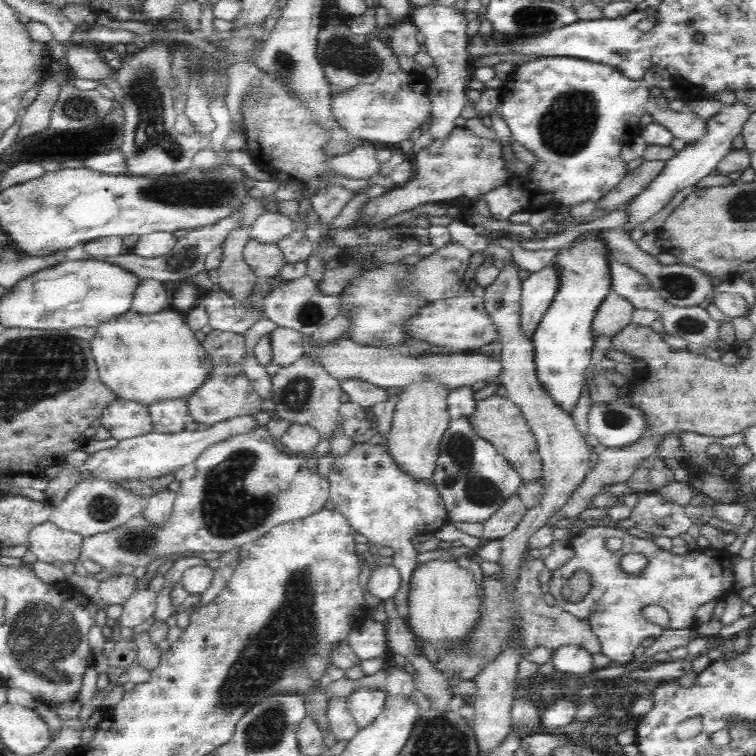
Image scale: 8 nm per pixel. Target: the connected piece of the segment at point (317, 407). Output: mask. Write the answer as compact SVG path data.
M303 354L302 358L293 362L290 366L280 367L278 372L271 376L272 383L272 396L276 404L274 406L275 418L287 420L292 424L309 425L318 431L320 434L320 439L329 441L334 430L339 424L339 409L340 409L340 394L342 394L342 389L340 388L340 381L332 378L327 370L321 364L318 364L309 356L309 354Z

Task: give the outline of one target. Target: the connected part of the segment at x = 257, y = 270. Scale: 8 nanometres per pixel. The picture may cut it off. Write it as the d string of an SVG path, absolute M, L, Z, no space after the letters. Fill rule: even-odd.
M252 238L245 244L243 259L259 280L274 278L287 262L277 244L264 244Z

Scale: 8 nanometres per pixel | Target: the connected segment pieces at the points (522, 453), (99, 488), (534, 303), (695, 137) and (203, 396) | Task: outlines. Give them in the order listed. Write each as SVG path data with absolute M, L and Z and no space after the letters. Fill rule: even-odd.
M494 394L477 401L474 415L471 418L471 427L472 431L490 442L499 454L507 459L524 483L542 482L543 465L534 434L524 419L524 415L520 413L520 408L511 399Z
M99 479L80 481L68 492L68 495L51 508L50 520L59 528L79 534L92 536L122 526L130 518L143 512L140 496L132 494L116 483Z
M555 262L523 280L521 290L520 328L526 338L533 338L538 324L559 289L559 274Z
M653 95L648 97L646 112L650 113L652 121L668 128L674 137L690 144L690 142L698 142L706 134L706 119L702 119L702 117L687 109L680 112L669 108L660 109L654 98Z
M211 330L202 342L206 354L212 361L212 372L196 392L186 398L190 419L203 428L239 416L255 416L262 412L263 399L255 393L243 369L245 338L243 334Z

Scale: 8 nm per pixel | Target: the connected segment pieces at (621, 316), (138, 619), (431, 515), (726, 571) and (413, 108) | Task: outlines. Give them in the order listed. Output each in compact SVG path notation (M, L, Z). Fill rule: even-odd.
M611 290L598 307L593 318L592 332L594 338L598 338L598 336L612 338L624 326L631 323L634 309L634 305L630 304L626 298Z
M149 587L138 589L126 602L123 602L123 613L119 618L121 626L134 628L142 624L155 613L157 594Z
M368 442L354 444L347 454L336 457L327 480L333 510L344 515L352 530L366 536L373 549L390 547L394 550L391 563L398 569L400 584L393 600L398 612L407 619L410 576L419 566L416 562L418 553L410 538L415 534L434 534L449 522L436 485L434 482L418 482L404 473L390 456L387 444L372 445Z
M585 526L583 530L573 536L568 545L574 556L554 570L549 581L549 593L555 598L556 607L564 609L566 612L573 614L576 618L588 621L590 629L594 631L598 641L600 641L601 653L613 662L613 665L625 665L634 660L634 650L646 640L646 638L658 638L664 627L651 622L642 615L642 610L646 606L662 606L668 612L668 630L680 630L681 628L696 627L694 614L696 610L710 602L710 600L720 600L726 594L730 594L735 586L734 570L732 558L728 553L718 550L714 551L709 546L700 547L696 551L690 551L684 556L676 556L669 551L662 550L653 540L637 540L636 537L620 530L616 527L603 526ZM608 538L620 538L622 548L612 552L606 548ZM637 553L644 556L647 566L640 570L638 575L631 575L620 567L620 562L626 554Z
M374 29L371 33L366 34L365 38L381 58L381 73L378 80L373 84L359 85L343 93L332 94L332 113L336 117L336 124L342 128L344 137L348 139L357 142L398 144L402 140L409 139L410 134L420 129L420 126L428 120L431 114L431 99L427 95L430 82L424 74L408 73L402 70L398 64L398 57L376 35L376 29Z

